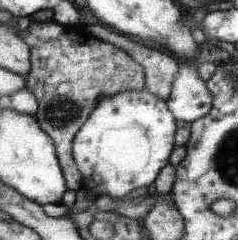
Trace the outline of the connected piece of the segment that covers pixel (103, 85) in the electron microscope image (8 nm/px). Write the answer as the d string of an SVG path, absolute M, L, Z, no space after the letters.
M52 19L47 23L32 23L25 31L19 32L19 35L28 42L32 53L31 69L25 75L25 88L39 102L39 111L34 117L40 123L41 130L55 142L65 181L68 181L71 191L77 192L83 187L84 177L72 153L75 136L101 99L116 93L145 88L147 79L144 77L144 67L118 46L95 41L89 35L85 39L81 31L73 27L63 27L63 24L57 25Z

